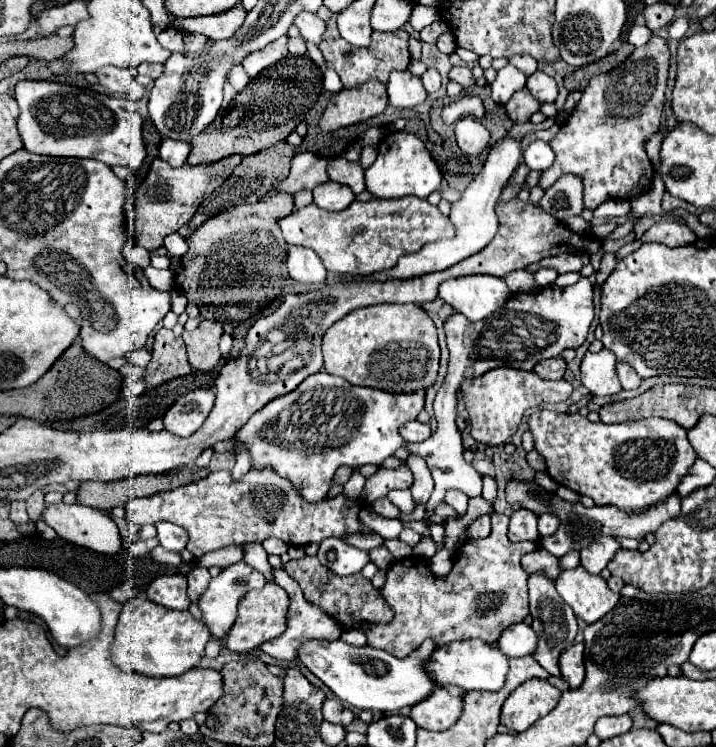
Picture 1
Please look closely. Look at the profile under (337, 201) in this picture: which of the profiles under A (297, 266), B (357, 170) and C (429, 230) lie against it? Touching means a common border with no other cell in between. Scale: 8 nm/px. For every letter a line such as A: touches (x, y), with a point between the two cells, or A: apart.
A: apart
B: touches (345, 184)
C: touches (333, 211)

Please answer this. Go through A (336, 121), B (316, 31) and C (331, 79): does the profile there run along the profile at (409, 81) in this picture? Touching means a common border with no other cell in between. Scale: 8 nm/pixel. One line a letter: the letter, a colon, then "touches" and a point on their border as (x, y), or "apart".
A: touches (386, 93)
B: apart
C: apart

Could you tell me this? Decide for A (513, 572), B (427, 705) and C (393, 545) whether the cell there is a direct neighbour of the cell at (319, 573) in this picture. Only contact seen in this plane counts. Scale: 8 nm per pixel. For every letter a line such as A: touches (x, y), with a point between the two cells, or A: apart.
A: touches (390, 609)
B: apart
C: apart

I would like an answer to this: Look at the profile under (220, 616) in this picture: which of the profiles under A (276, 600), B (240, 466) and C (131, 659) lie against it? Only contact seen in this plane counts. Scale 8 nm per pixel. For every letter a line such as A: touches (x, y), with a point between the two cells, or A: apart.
A: touches (238, 604)
B: apart
C: touches (207, 628)

